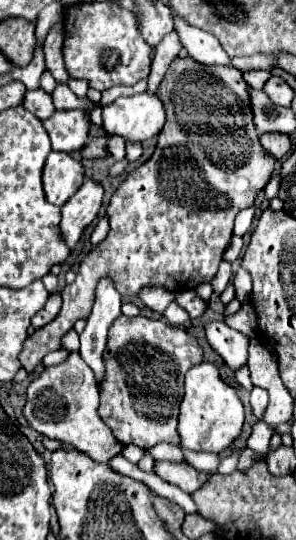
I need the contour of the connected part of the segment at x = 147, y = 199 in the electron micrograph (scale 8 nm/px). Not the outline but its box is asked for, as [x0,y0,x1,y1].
[19,56,275,372]

